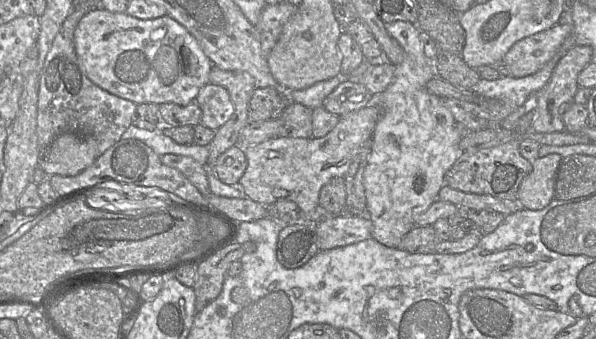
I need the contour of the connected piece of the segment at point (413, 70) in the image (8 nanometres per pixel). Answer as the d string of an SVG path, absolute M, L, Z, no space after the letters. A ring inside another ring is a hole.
M394 21L386 23L385 29L402 46L405 57L396 65L387 88L379 96L374 96L382 114L371 137L372 146L363 173L363 185L366 213L372 222L372 237L385 246L397 248L403 237L415 226L416 218L437 200L439 190L445 184L447 171L461 153L459 142L465 130L443 105L440 97L426 88L427 82L438 74L433 59L428 58L423 51L419 28L408 21Z

